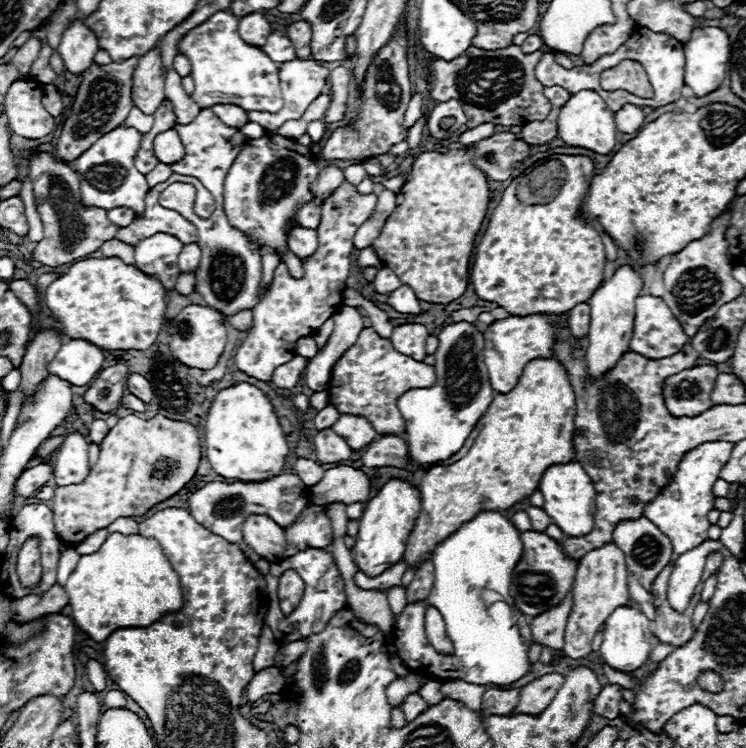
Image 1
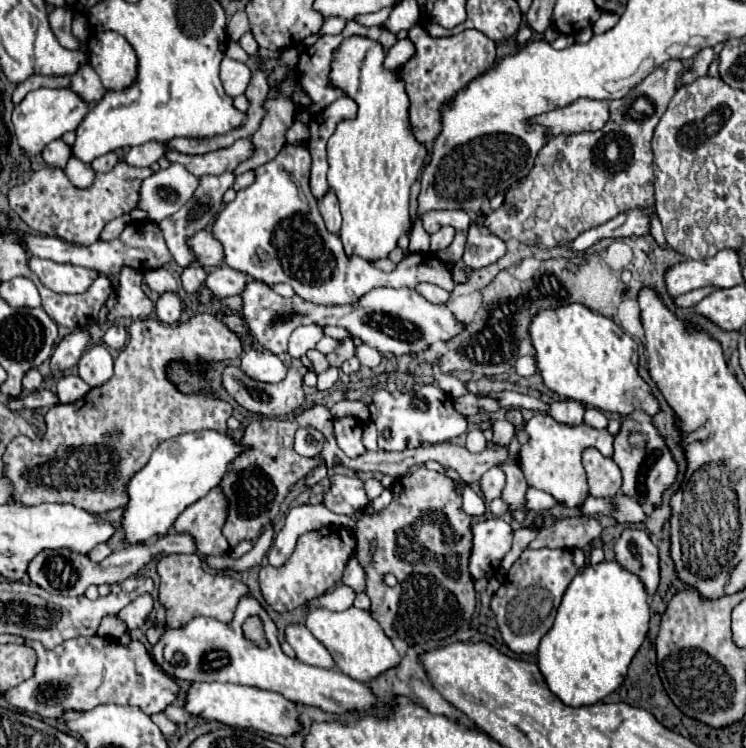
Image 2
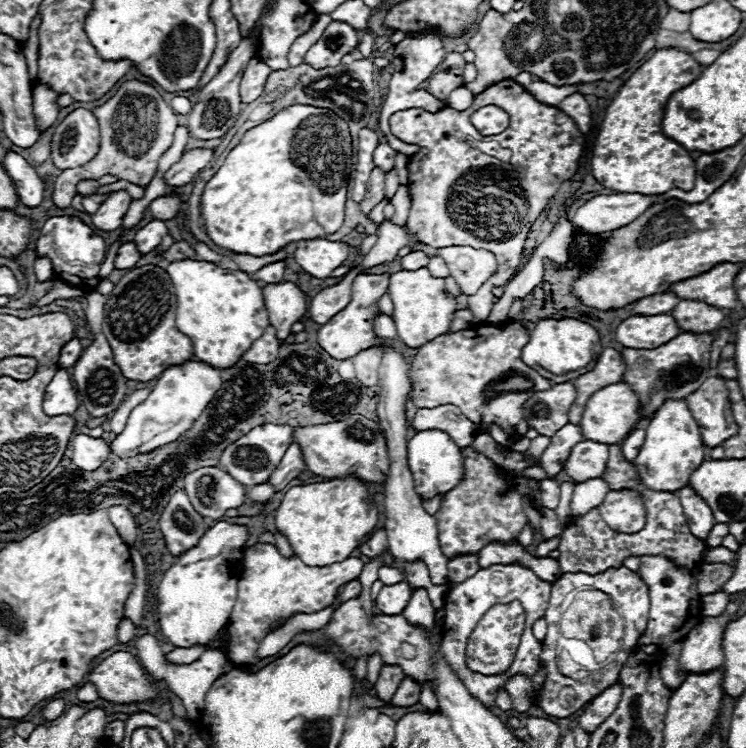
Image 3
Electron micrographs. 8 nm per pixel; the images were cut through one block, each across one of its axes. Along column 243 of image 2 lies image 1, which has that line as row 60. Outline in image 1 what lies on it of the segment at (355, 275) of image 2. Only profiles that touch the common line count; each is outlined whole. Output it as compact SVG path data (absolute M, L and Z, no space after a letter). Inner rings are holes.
M216 12L202 26L190 30L178 46L178 52L186 54L192 64L192 76L196 82L194 102L200 108L214 104L234 104L246 112L270 112L276 114L282 108L278 64L274 64L266 52L248 46L238 36L238 18L232 12Z

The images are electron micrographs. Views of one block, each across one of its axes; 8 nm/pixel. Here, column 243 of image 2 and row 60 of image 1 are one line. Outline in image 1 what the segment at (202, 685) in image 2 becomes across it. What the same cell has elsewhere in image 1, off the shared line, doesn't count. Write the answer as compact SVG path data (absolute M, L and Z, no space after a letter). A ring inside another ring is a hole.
M694 28L690 40L684 44L684 58L686 58L684 84L692 88L694 96L702 98L702 96L714 92L726 76L726 66L728 66L728 58L730 58L728 34L722 28Z

